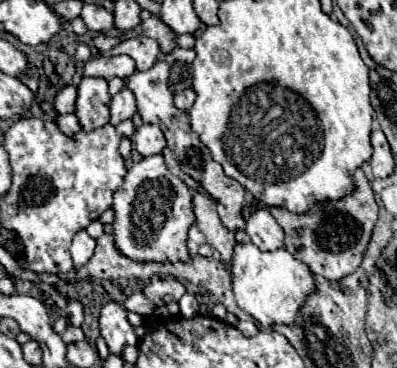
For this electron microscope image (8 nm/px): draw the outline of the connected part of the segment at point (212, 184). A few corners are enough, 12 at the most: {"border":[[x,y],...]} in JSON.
{"border":[[170,66],[124,78],[142,120],[162,126],[180,168],[216,198],[230,232],[244,228],[244,188],[224,174],[172,102]]}

